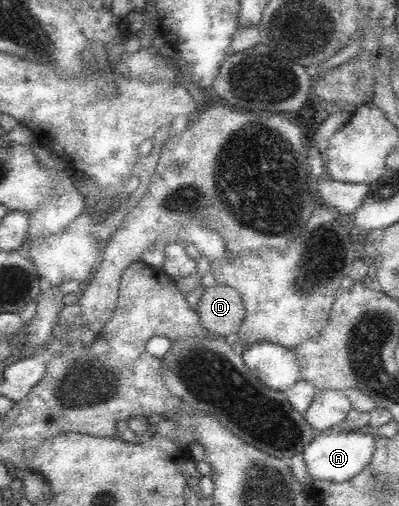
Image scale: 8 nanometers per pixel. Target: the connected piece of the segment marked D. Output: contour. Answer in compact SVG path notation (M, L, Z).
M216 282L205 288L195 310L205 331L228 339L233 339L246 314L240 294L229 285Z

